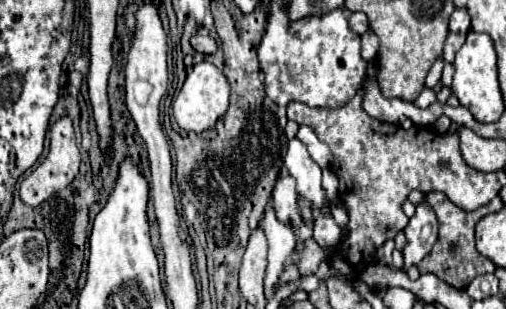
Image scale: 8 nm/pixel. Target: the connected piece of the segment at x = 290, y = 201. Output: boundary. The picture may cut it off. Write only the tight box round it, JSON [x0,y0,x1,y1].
[273,175,313,249]

